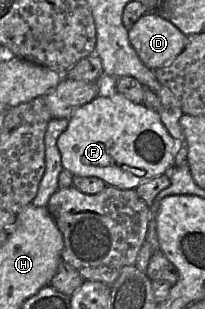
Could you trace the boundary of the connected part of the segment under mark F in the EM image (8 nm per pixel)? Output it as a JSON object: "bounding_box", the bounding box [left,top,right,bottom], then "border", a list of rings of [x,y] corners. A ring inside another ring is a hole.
{"bounding_box":[57,92,174,189],"border":[[[118,92],[110,97],[96,96],[79,107],[70,117],[66,130],[58,137],[57,147],[63,169],[73,176],[98,177],[107,186],[120,189],[136,189],[142,182],[163,175],[174,167],[174,139],[161,122],[159,113],[149,110],[143,103],[133,103]]]}

